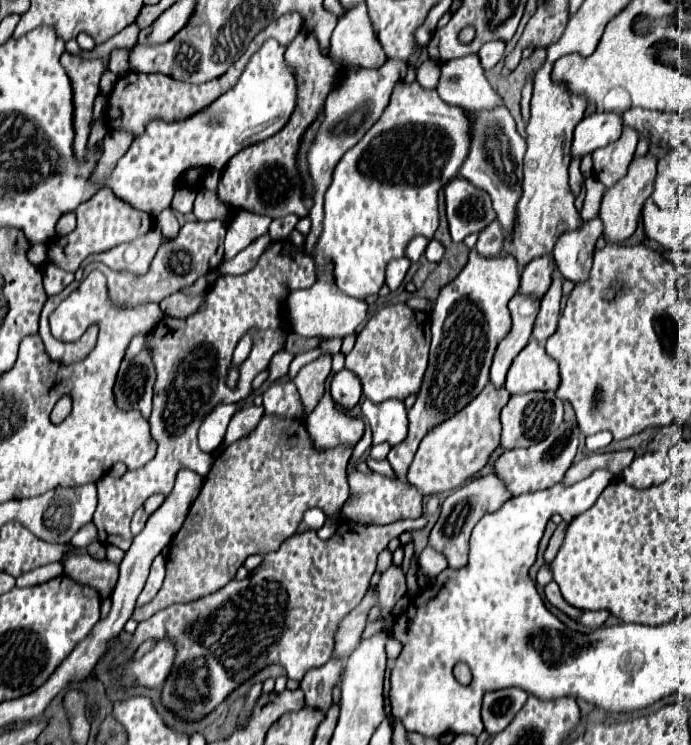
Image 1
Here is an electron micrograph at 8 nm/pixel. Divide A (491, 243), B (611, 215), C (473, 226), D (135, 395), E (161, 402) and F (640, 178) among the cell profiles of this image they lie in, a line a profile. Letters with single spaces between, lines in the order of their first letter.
A
B F
C
D
E

